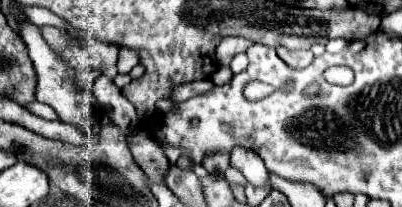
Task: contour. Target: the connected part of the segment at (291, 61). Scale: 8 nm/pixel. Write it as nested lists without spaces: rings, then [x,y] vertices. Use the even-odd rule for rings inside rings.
[[[278,47],[276,52],[277,56],[279,56],[285,64],[289,64],[289,66],[295,68],[295,70],[307,68],[314,59],[314,54],[310,50],[291,51],[284,47]]]

